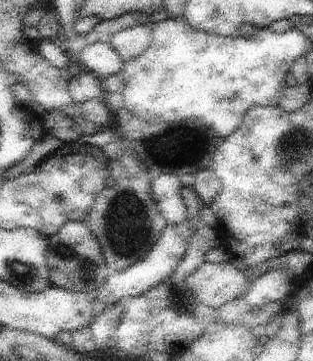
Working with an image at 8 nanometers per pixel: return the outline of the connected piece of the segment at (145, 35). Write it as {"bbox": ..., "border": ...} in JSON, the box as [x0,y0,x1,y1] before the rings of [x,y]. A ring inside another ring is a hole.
{"bbox":[110,24,152,63],"border":[[[138,24],[117,31],[110,39],[112,47],[124,63],[142,55],[152,41],[151,24]]]}

